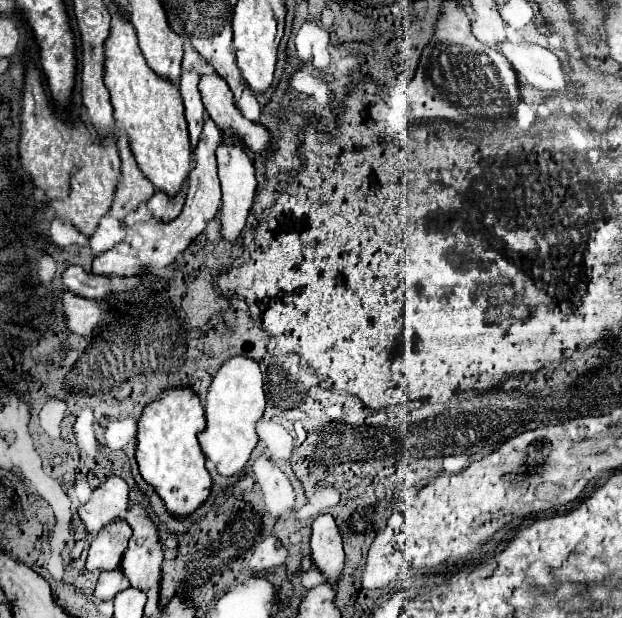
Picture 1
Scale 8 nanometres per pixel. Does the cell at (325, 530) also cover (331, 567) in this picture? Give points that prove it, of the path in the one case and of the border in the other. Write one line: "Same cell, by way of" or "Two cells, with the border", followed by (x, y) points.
Same cell, by way of (327, 549)

